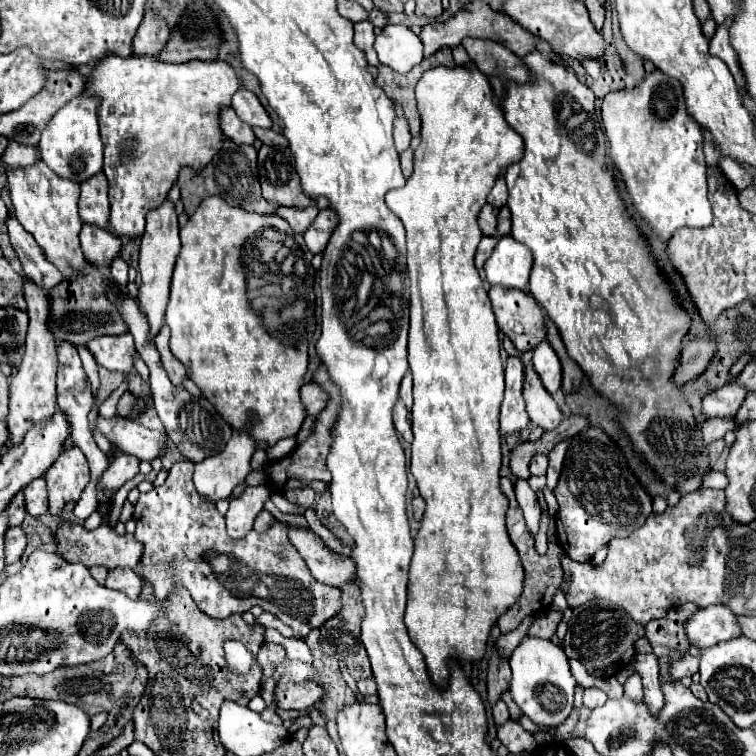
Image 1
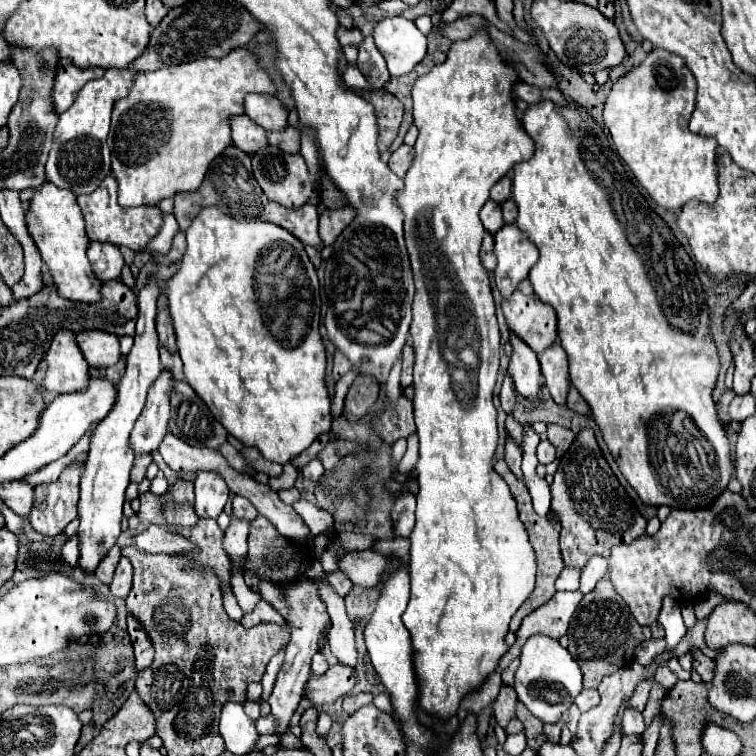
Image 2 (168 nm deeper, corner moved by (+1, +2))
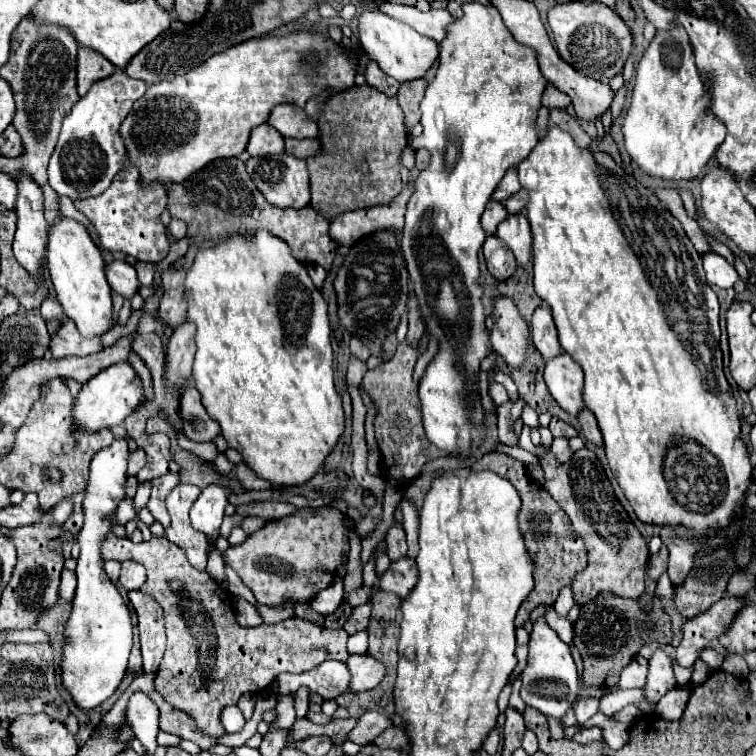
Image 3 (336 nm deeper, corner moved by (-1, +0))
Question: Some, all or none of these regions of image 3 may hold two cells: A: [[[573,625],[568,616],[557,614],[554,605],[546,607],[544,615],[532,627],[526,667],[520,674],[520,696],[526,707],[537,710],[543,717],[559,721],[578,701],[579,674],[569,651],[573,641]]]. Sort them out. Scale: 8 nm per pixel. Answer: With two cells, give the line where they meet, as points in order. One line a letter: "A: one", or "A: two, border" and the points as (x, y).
A: two, border (543, 616), (547, 625), (568, 645)

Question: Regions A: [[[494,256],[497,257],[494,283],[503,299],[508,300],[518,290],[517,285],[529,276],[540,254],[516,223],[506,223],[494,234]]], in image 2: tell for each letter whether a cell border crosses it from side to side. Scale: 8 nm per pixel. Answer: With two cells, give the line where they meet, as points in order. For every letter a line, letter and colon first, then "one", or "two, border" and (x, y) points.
A: one

